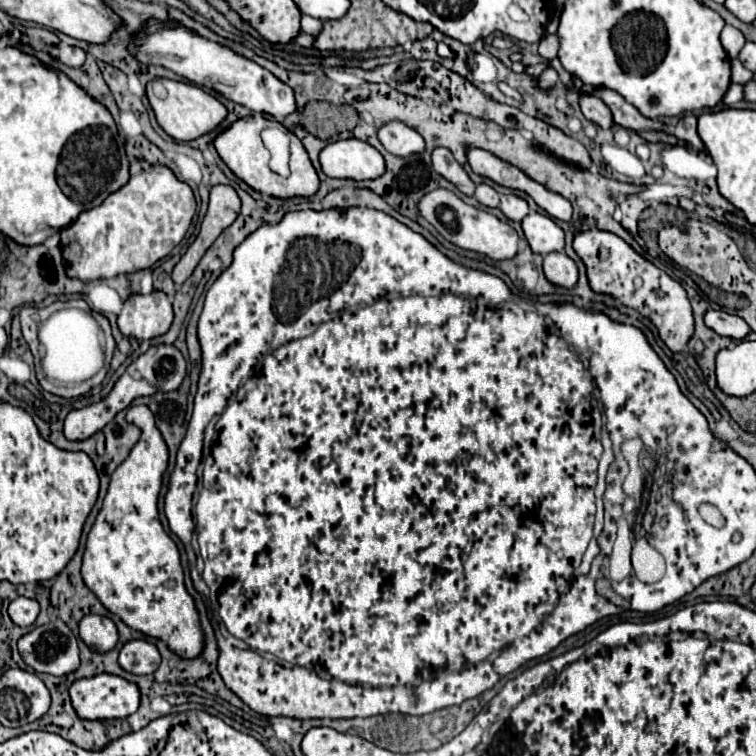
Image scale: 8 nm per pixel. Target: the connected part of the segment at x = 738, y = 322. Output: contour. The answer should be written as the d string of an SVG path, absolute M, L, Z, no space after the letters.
M708 309L704 315L704 321L712 331L716 331L718 335L724 335L724 337L742 339L750 333L750 327L742 317L726 313L722 309Z

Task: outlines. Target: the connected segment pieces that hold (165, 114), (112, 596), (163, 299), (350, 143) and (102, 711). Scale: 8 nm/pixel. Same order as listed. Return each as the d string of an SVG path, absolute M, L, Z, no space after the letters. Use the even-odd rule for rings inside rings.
M152 79L146 85L146 95L148 101L154 109L154 115L158 119L158 125L178 141L190 141L196 139L208 131L212 131L216 125L220 125L226 117L226 107L210 93L204 89L192 85L192 83L182 83L182 81L172 81L172 79Z
M146 405L130 407L126 417L142 429L142 437L132 447L128 461L110 477L104 505L88 533L82 577L102 605L128 627L162 639L180 657L196 657L204 645L204 633L194 601L184 587L178 547L164 533L156 507L162 473L168 467L168 447Z
M152 291L148 295L130 295L118 315L118 327L122 335L136 339L152 339L166 333L172 325L172 301L164 291Z
M340 139L320 151L320 165L328 177L376 179L384 173L384 157L378 149L360 139Z
M100 673L88 679L78 679L70 687L72 705L82 719L122 719L138 711L140 707L140 689L136 683L130 683L124 677Z

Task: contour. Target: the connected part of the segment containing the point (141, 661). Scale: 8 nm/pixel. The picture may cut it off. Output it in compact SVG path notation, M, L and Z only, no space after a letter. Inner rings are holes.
M132 639L124 643L118 659L120 667L136 673L136 675L148 675L154 673L160 665L160 653L154 643L144 641L144 639Z

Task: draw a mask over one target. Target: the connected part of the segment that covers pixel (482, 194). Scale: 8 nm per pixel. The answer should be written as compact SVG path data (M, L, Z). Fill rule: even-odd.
M486 183L476 185L474 197L476 197L482 205L486 205L486 207L498 207L498 203L500 203L500 195L496 193L496 189L492 189L492 187L486 185Z

